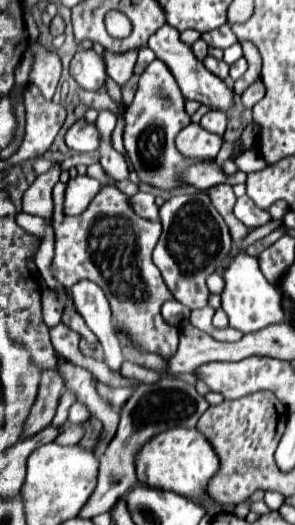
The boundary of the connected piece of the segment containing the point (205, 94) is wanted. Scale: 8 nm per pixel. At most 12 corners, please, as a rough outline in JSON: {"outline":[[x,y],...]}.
{"outline":[[165,25],[148,47],[168,64],[188,100],[228,112],[234,90],[194,58]]}

